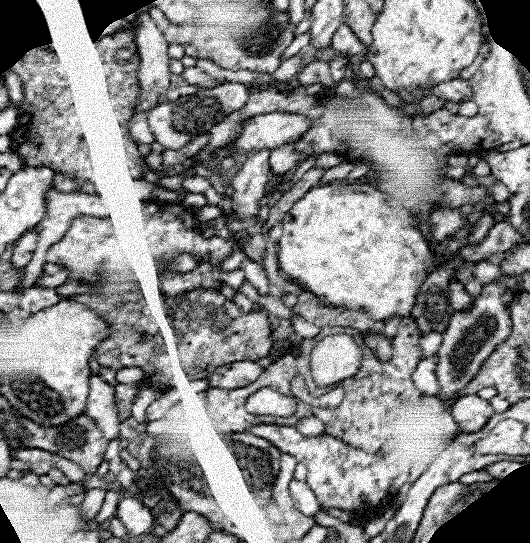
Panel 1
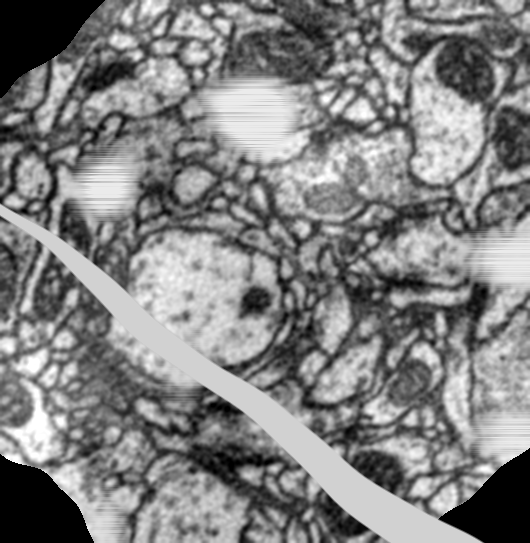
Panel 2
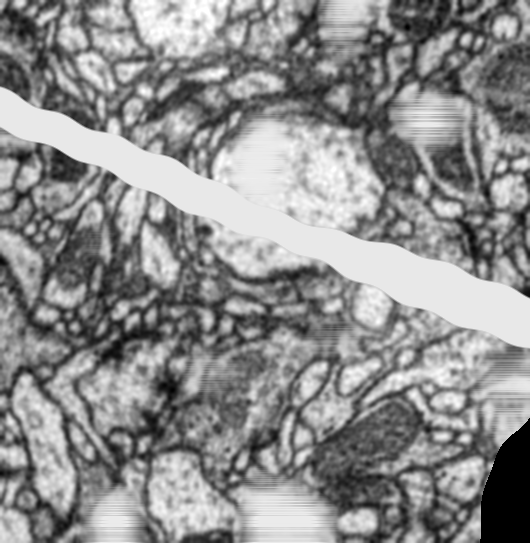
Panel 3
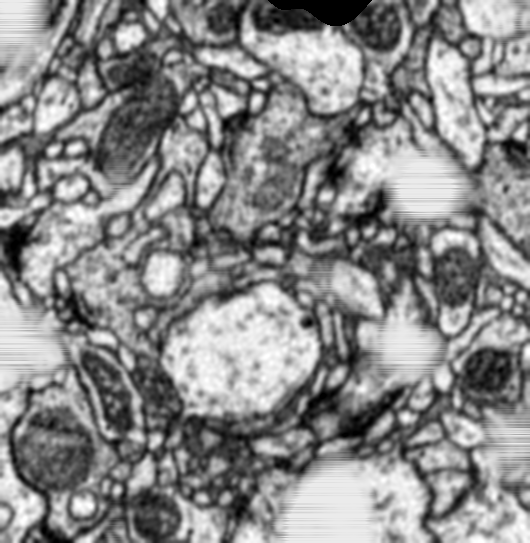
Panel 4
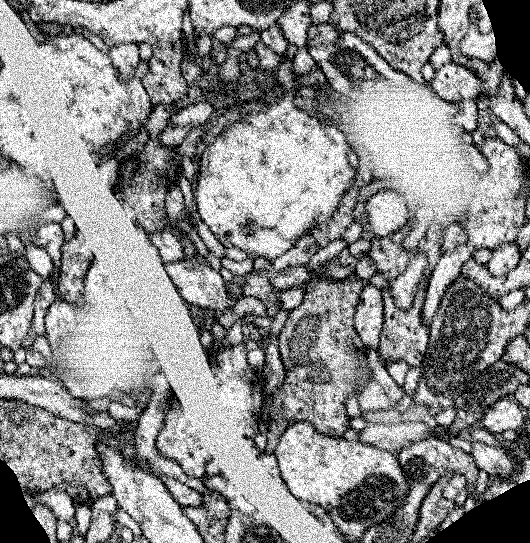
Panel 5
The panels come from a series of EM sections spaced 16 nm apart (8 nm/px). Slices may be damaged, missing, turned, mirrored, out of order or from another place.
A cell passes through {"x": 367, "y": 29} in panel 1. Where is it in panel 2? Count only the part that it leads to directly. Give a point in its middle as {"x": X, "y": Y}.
{"x": 262, "y": 534}

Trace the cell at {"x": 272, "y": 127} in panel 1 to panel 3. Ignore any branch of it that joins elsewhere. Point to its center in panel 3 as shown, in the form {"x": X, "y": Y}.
{"x": 130, "y": 210}

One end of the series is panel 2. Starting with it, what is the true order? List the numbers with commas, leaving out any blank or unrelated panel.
2, 5, 4, 3, 1

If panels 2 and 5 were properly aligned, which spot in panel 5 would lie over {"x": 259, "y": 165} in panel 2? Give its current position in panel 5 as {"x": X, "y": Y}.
{"x": 366, "y": 284}

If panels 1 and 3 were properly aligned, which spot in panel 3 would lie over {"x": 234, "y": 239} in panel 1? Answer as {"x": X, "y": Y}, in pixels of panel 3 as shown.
{"x": 189, "y": 306}

